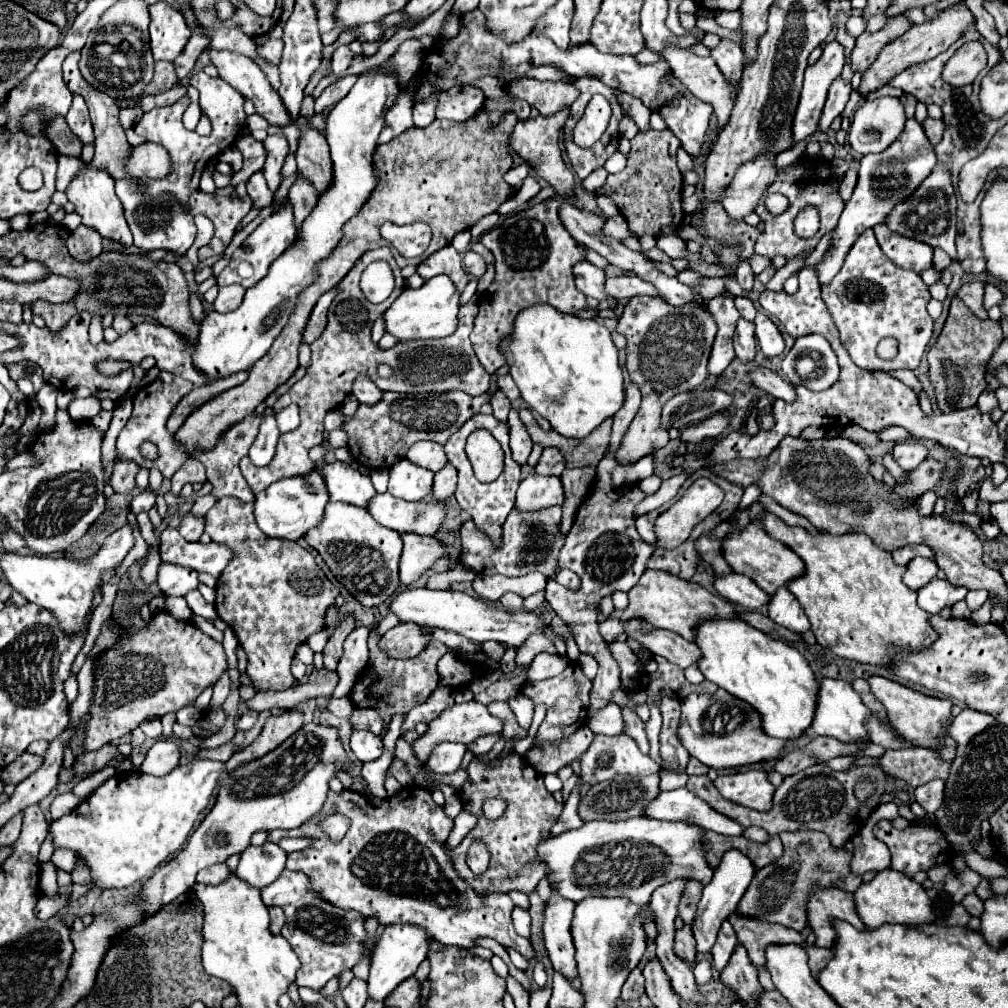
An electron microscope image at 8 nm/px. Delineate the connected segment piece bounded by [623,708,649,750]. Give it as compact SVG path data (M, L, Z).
M623 708L623 720L625 720L623 734L629 734L629 738L633 738L641 750L649 750L649 742L647 742L647 734L645 734L645 724L639 720L639 716L633 710Z

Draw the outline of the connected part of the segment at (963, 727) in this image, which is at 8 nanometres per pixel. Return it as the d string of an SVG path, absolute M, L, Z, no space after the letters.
M965 708L959 716L955 716L949 728L949 736L953 736L959 746L965 746L969 744L969 740L973 740L973 736L977 736L977 732L983 732L985 728L989 728L989 724L999 724L999 722L985 712Z

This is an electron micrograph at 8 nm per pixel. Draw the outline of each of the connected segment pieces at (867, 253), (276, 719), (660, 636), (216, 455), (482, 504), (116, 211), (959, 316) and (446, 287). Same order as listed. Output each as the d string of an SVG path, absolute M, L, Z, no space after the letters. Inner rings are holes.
M865 230L859 236L845 258L841 272L823 288L821 296L839 328L841 344L859 368L915 370L919 366L933 334L933 318L927 314L927 302L931 300L929 288L917 272L897 268L897 264L881 252L873 230ZM885 336L893 336L899 342L899 354L891 362L885 362L875 354L879 340Z
M297 708L285 710L281 716L269 716L267 722L263 724L261 734L247 748L235 752L229 758L229 762L225 764L227 770L233 772L239 764L245 764L245 762L265 756L267 752L275 750L283 740L287 740L291 734L301 730L301 726L303 726L303 714Z
M639 618L627 622L627 634L635 638L639 644L643 644L647 650L651 650L653 654L667 658L671 664L677 664L683 670L701 660L701 650L697 648L697 644L691 644L669 630L653 630L649 634L641 634L639 632L641 624L647 624L647 622Z
M249 414L241 424L235 424L231 426L217 442L217 446L213 450L199 450L195 452L195 458L207 468L207 480L213 484L213 494L217 498L223 498L223 496L233 496L233 498L239 498L243 502L253 502L255 500L255 494L253 490L249 488L247 480L243 478L241 470L239 470L239 460L243 456L247 456L251 444L255 442L257 438L257 432L259 432L259 424L261 424L261 418L257 418L255 414Z
M497 390L497 392L493 394L493 398L491 398L491 406L493 406L493 416L477 414L477 416L473 416L473 420L467 420L467 422L447 440L447 444L445 444L445 454L447 454L449 462L459 470L459 482L457 482L457 490L455 490L455 498L457 498L457 502L459 502L459 506L473 518L475 526L477 526L481 532L485 532L495 546L499 546L499 544L501 544L501 538L503 538L501 528L503 528L503 522L505 522L507 514L511 512L511 508L513 508L513 504L515 504L515 492L517 492L517 486L519 486L521 480L519 480L519 464L511 458L511 450L509 450L509 424L507 424L507 414L509 414L511 402L509 402L509 398L505 396L503 390ZM477 428L487 428L487 430L495 436L495 440L501 444L501 448L505 450L505 468L503 468L503 472L499 474L499 478L497 478L495 482L491 482L491 484L483 484L483 482L475 480L473 468L471 468L471 464L467 464L465 440L467 440L467 436L469 436L473 430L477 430Z
M85 164L83 170L69 184L67 198L69 198L69 202L75 204L75 212L81 216L83 226L89 226L89 228L97 230L103 238L109 238L109 240L119 242L123 246L133 244L129 224L127 224L127 220L123 216L123 206L121 206L121 202L119 202L119 198L115 194L115 180L107 172L95 170L89 164Z
M955 296L951 300L947 322L937 338L937 342L927 352L929 360L929 378L937 392L937 404L941 412L955 412L977 404L979 394L985 390L985 366L1001 344L1003 332L999 322L981 320Z
M441 274L427 280L421 288L405 288L403 294L391 304L391 308L383 314L387 322L387 332L397 336L401 342L417 340L417 338L445 338L455 332L459 322L459 296L455 284L449 276Z

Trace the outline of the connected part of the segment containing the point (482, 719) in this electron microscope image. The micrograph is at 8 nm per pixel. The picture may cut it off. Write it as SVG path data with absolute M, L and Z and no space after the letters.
M467 702L467 704L455 704L453 708L447 708L439 718L435 718L431 724L429 724L429 730L427 734L423 734L421 738L417 738L413 742L413 750L415 750L415 756L421 760L421 762L427 762L431 750L441 744L441 742L461 742L461 744L471 744L473 740L485 736L485 734L501 734L503 732L503 720L497 720L497 716L493 716L487 706L479 704L479 702Z

